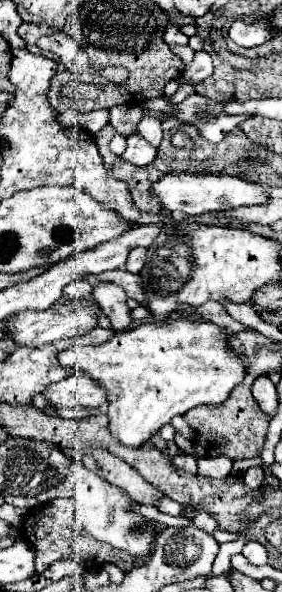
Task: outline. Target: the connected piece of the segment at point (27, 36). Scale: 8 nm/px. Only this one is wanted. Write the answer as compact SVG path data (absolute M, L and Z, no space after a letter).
M22 24L22 26L18 28L18 36L28 44L26 48L28 48L30 52L38 52L41 56L48 56L48 58L52 58L52 60L56 60L56 62L62 64L54 54L44 52L42 48L36 46L36 40L38 40L40 36L44 36L44 34L54 34L54 32L58 32L58 30L64 30L64 26L62 26L62 28L52 28L52 26L46 26L46 24Z

